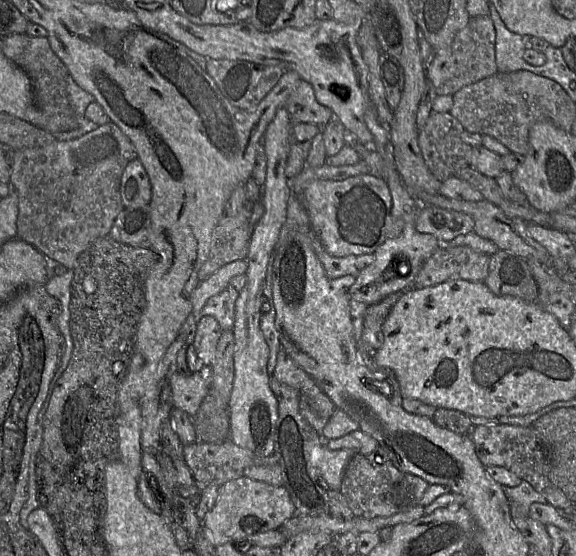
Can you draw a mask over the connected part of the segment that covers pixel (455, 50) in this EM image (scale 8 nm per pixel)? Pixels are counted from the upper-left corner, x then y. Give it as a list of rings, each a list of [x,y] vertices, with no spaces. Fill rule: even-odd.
[[[490,16],[470,17],[468,24],[455,35],[448,47],[434,51],[425,72],[436,94],[453,95],[466,85],[496,74],[495,38],[496,32]]]

